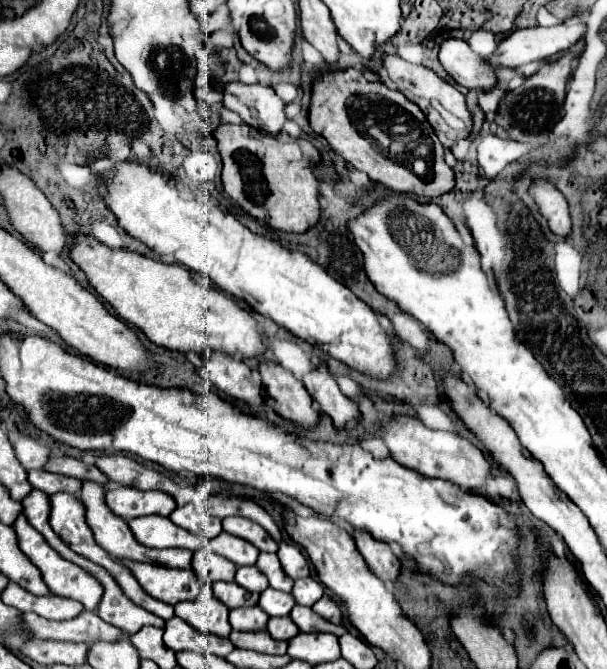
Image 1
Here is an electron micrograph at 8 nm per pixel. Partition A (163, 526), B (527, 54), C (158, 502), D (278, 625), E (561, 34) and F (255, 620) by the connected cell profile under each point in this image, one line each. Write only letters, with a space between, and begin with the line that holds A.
A
B E
C
D
F

